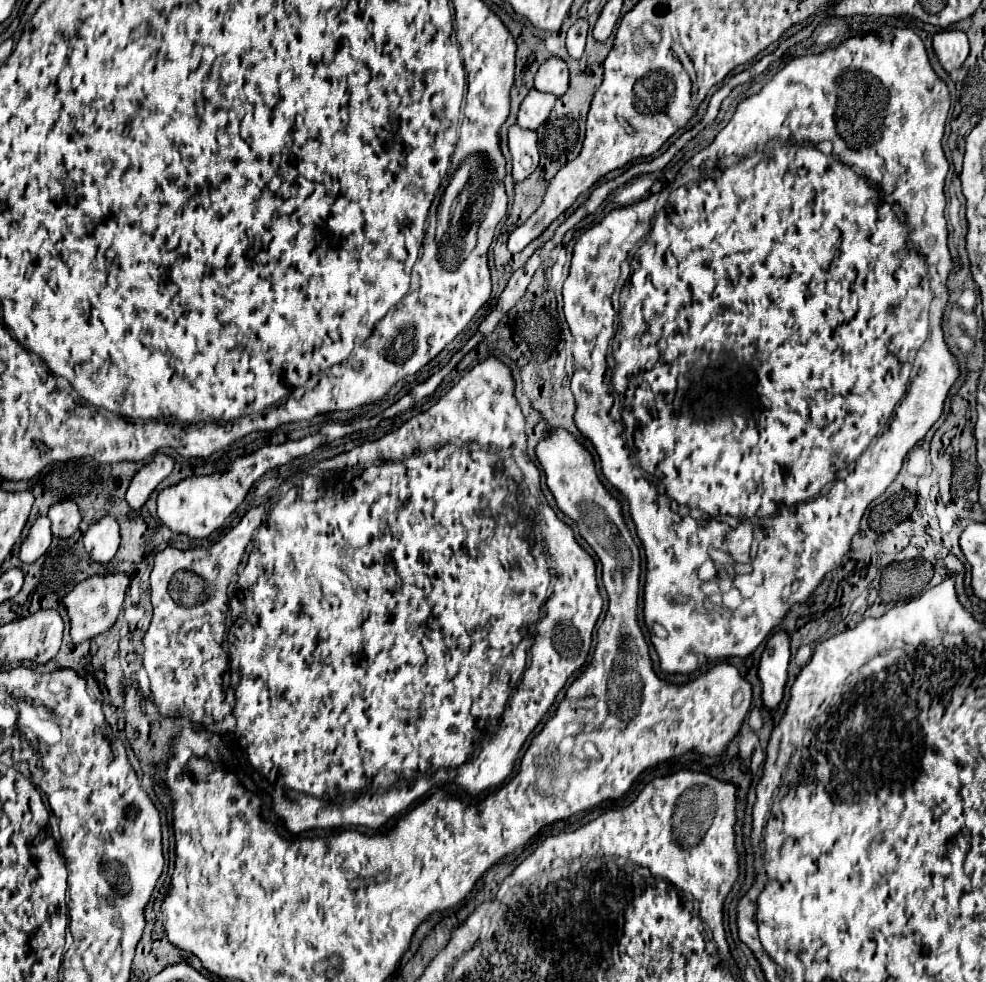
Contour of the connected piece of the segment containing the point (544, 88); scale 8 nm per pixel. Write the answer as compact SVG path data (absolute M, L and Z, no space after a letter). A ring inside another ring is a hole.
M551 57L539 67L533 89L537 89L539 93L553 93L559 99L567 91L567 85L569 85L567 63Z

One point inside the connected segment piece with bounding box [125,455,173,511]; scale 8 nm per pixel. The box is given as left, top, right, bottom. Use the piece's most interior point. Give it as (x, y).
(147, 478)

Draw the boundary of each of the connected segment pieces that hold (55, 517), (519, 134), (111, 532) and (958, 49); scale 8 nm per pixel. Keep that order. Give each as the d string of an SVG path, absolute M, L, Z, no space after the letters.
M57 503L49 509L47 513L49 521L51 521L51 533L53 537L59 537L59 539L69 539L77 533L79 529L79 523L81 523L81 515L77 511L77 505L75 503Z
M513 125L509 129L509 153L511 153L511 165L513 165L513 183L521 183L535 171L539 163L537 133L521 131L519 127Z
M105 517L105 519L93 523L93 527L89 527L87 533L83 535L83 545L93 563L107 565L115 557L117 547L119 547L117 521Z
M941 31L933 37L933 49L943 71L951 75L963 67L969 55L969 41L961 31Z

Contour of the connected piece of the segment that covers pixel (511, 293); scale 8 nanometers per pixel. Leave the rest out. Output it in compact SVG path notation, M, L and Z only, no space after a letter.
M529 265L521 267L519 271L515 271L515 273L511 275L507 287L503 289L503 293L501 293L501 297L499 297L499 303L497 303L497 309L499 309L503 315L519 303L519 299L523 297L525 289L527 289L527 285L529 285L529 281L531 281L531 273L527 271L527 267L529 267Z

